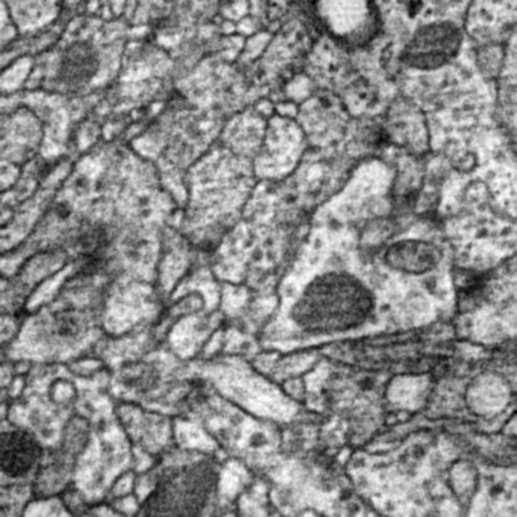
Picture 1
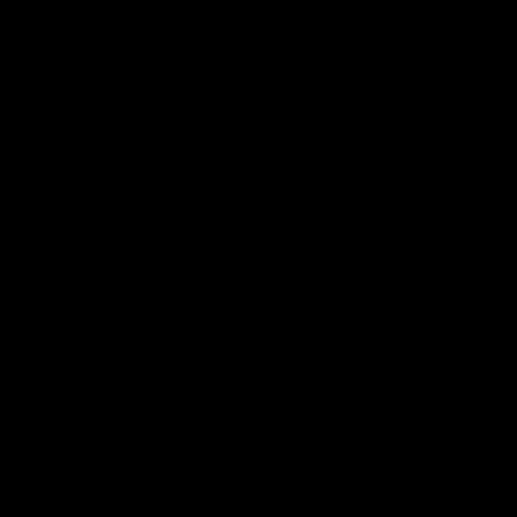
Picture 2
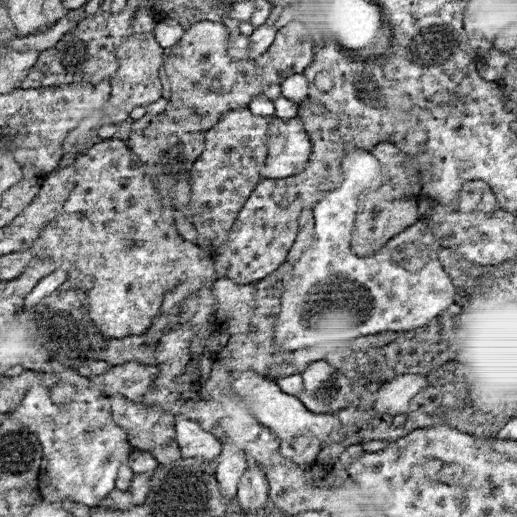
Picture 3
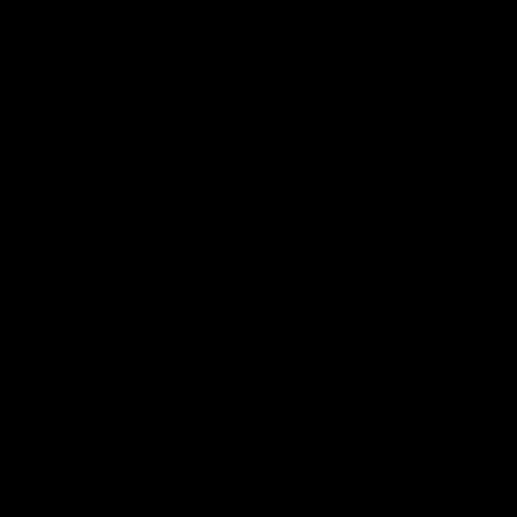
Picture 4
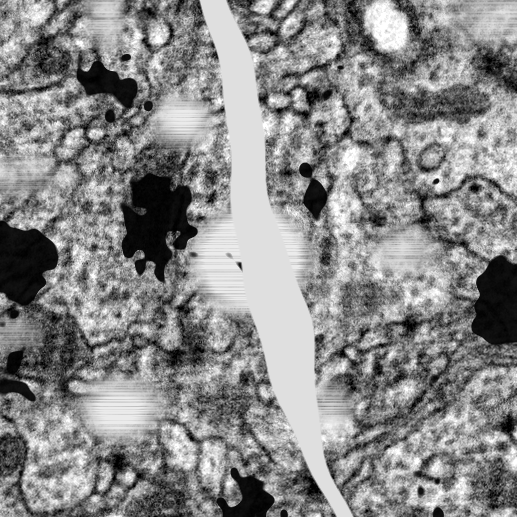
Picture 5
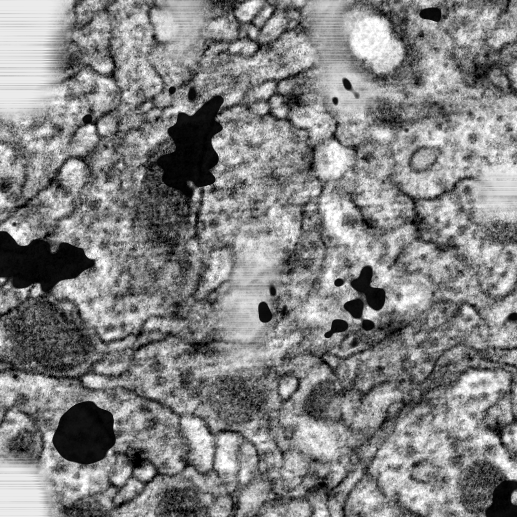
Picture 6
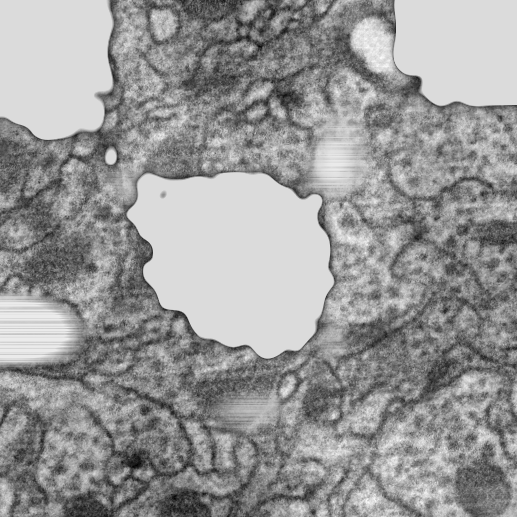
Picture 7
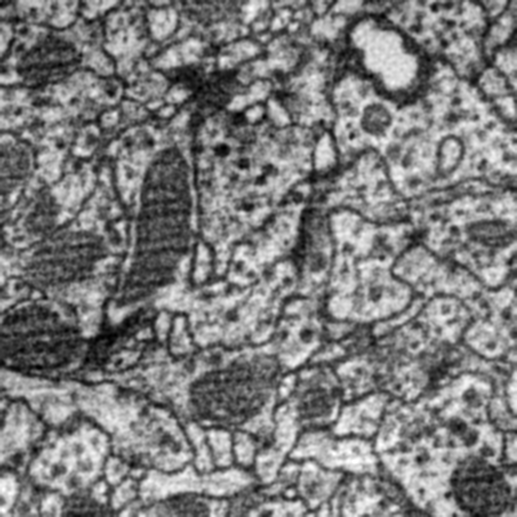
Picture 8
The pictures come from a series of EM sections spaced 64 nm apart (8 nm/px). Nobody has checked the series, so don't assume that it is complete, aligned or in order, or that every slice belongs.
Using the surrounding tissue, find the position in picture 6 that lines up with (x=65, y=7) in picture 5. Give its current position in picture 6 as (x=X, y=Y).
(x=83, y=1)

